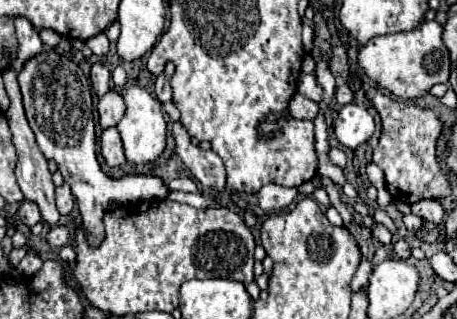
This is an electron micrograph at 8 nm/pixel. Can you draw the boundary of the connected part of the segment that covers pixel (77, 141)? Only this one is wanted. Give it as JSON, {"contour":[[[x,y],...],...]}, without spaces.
{"contour":[[[47,47],[37,57],[25,61],[21,73],[17,73],[23,93],[23,107],[27,121],[37,137],[37,145],[47,161],[55,161],[65,183],[77,197],[81,211],[81,229],[89,245],[101,245],[105,229],[101,217],[105,215],[109,201],[119,203],[143,203],[161,201],[169,195],[169,189],[159,177],[127,175],[121,179],[109,179],[95,157],[95,131],[93,131],[93,103],[91,85],[85,73],[71,59],[61,57],[55,49]]]}

